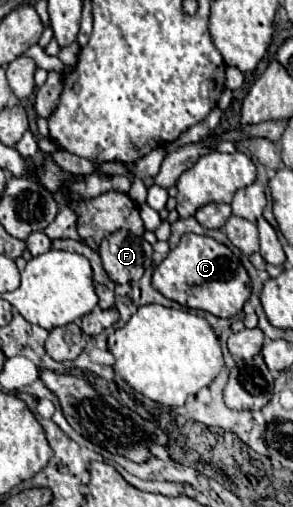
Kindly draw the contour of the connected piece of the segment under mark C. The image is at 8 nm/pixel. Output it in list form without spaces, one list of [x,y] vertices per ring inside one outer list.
[[[183,234],[179,244],[155,268],[153,286],[165,298],[175,300],[185,308],[205,310],[219,318],[233,318],[241,314],[243,304],[251,296],[249,274],[239,258],[225,244],[197,234]]]

